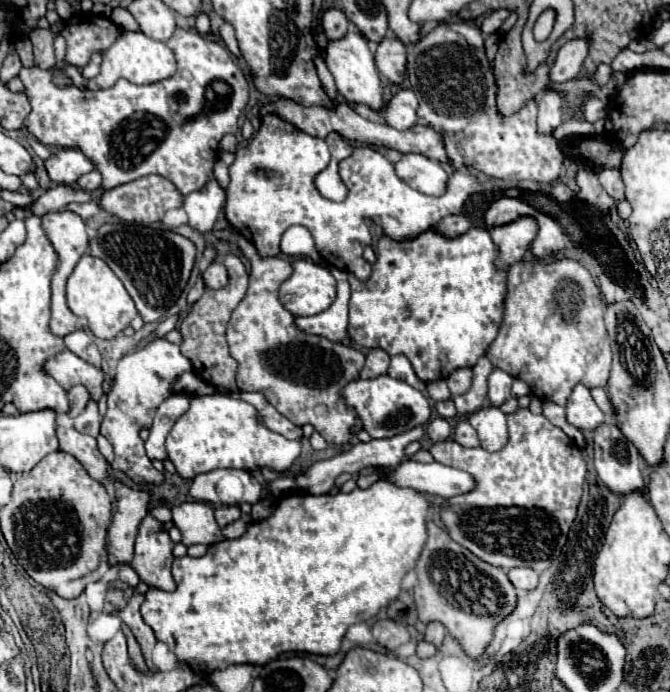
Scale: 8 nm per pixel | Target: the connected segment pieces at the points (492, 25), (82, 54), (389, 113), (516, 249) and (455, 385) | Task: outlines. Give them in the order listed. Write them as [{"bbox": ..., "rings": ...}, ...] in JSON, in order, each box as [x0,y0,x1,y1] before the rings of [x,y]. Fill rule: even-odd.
[{"bbox":[481,9,509,35],"rings":[[[497,9],[497,11],[493,11],[493,13],[483,21],[483,25],[481,25],[483,35],[497,33],[497,31],[499,31],[499,27],[505,23],[505,19],[507,19],[507,17],[509,17],[509,11],[507,11],[507,9]]]},{"bbox":[63,13,119,67],"rings":[[[87,13],[87,19],[71,17],[69,25],[63,29],[63,37],[67,41],[65,63],[85,67],[93,51],[109,49],[119,35],[119,27],[107,17],[93,13]]]},{"bbox":[377,89,417,131],"rings":[[[399,89],[391,99],[389,103],[385,103],[385,107],[381,111],[377,111],[385,123],[393,129],[399,129],[399,131],[405,131],[405,129],[411,129],[417,121],[417,97],[413,91],[409,89]]]},{"bbox":[489,217,537,271],"rings":[[[519,217],[513,223],[489,229],[499,257],[495,257],[495,267],[507,271],[513,263],[519,263],[537,235],[537,221],[533,217]]]},{"bbox":[447,369,471,395],"rings":[[[457,369],[447,377],[447,385],[451,395],[463,395],[471,387],[471,369]]]}]

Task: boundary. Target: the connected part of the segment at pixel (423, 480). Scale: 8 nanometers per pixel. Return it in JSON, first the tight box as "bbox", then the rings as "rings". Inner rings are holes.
{"bbox":[381,461,475,499],"rings":[[[403,461],[397,469],[385,471],[381,479],[391,481],[399,487],[415,489],[417,493],[423,495],[437,495],[443,499],[467,493],[475,487],[473,477],[469,473],[453,467],[445,467],[441,463]]]}

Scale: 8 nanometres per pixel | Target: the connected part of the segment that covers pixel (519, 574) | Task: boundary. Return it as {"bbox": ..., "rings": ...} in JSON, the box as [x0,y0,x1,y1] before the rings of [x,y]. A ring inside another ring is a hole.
{"bbox":[507,569,539,589],"rings":[[[509,569],[507,577],[515,585],[515,589],[535,589],[539,579],[539,575],[533,569]]]}

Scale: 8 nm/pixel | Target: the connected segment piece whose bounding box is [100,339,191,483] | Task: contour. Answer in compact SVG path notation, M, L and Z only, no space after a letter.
M155 339L141 349L125 353L117 361L113 387L107 397L109 409L101 423L100 433L103 437L107 437L107 441L113 445L113 451L115 451L115 461L111 463L111 467L115 471L123 471L135 483L163 481L163 473L157 471L151 465L151 459L145 455L139 429L151 425L155 409L159 407L161 401L165 401L171 395L171 389L169 389L171 381L189 369L191 369L191 363L187 357L181 355L179 345L169 343L165 339Z

